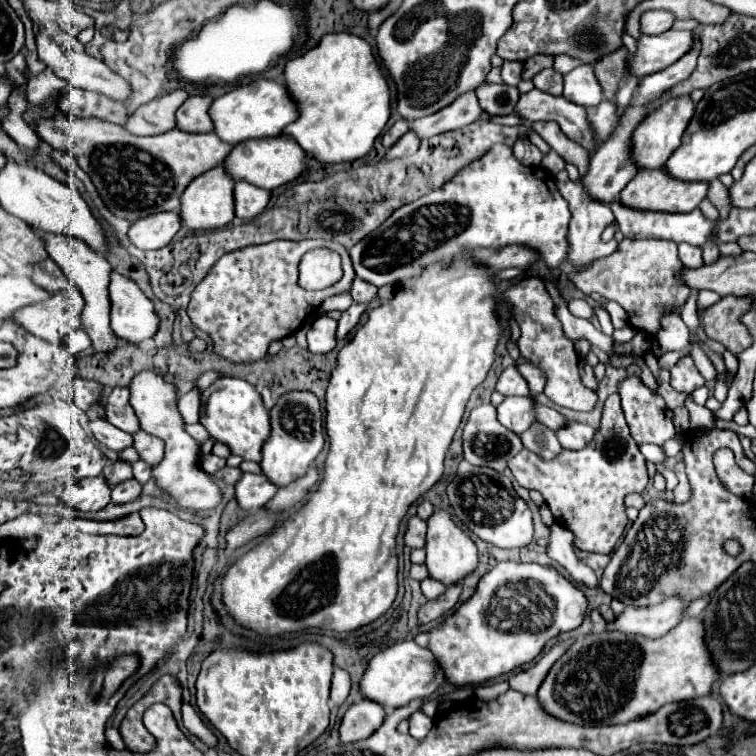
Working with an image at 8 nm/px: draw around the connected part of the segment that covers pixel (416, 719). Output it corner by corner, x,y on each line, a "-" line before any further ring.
413,712
409,724
409,734
417,740
423,740
429,734
429,728
433,728
433,718
427,718
423,712

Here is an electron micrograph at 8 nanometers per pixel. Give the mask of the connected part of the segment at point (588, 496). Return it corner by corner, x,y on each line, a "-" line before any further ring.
619,394
605,400
601,426
589,448
579,452
563,450
553,460
543,460
535,452
523,448
509,460
509,468
523,488
539,490
543,494
555,520
573,532
579,550
597,554
613,552
627,526
623,498
629,492
643,492
649,482
645,458
629,434
629,426
619,406

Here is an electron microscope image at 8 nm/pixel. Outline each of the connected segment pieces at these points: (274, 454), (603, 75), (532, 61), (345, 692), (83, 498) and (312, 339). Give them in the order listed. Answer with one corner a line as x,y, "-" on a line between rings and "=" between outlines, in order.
287,392
277,398
271,408
271,436
263,444
263,474
275,486
287,486
293,480
305,476
311,462
317,458
325,444
325,428
323,428
323,412
317,396
313,392
=
621,46
617,52
611,52
609,56
603,56
601,60
597,60
597,64
593,64
595,68
595,76
603,88
605,98
613,100
615,92
619,90
621,80
625,78
625,60
627,60
629,52
625,46
=
537,54
537,56
531,56
527,62
525,62
525,70
523,70
523,78
525,80
531,80
537,72
541,72
543,68
549,68
553,66
553,56
545,56
545,54
=
335,668
333,674
333,684
331,684
331,702
335,702
337,706
341,706
345,702
345,698
349,696
349,674
343,668
=
101,476
97,478
85,478
79,480
75,486
65,486
61,500
73,508
73,510
101,510
105,508
111,500
111,488
105,484
105,480
101,480
=
327,314
317,316
311,324
311,330
307,332
307,342
309,350
313,354
325,354
335,348
335,330
337,330
337,320
329,318

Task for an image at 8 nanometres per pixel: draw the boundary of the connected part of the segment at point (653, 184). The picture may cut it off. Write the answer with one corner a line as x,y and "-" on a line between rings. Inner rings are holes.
641,170
637,176
621,190
619,200
627,208
641,208
649,212
691,212
697,208
707,194
707,184
703,182
681,182
665,176
665,170
-
679,208
679,210
677,210
-
685,208
685,210
681,210

